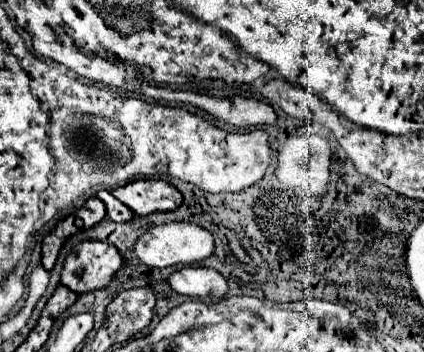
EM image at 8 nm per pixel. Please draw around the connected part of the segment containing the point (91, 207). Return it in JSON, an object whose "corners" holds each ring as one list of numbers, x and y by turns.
{"corners":[[91,197,79,211,73,213,73,217,81,219,85,223,85,229,91,229,105,217,105,205,97,197]]}

